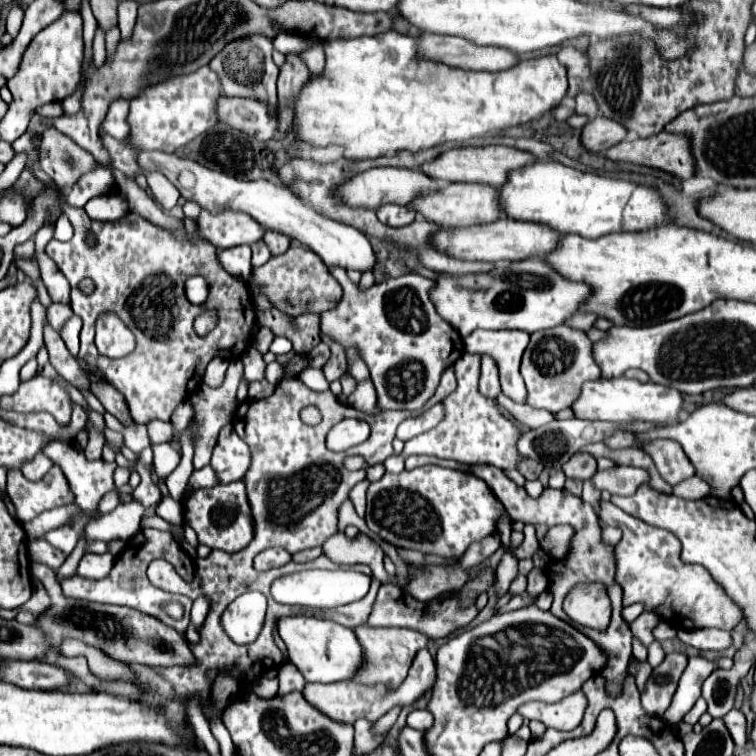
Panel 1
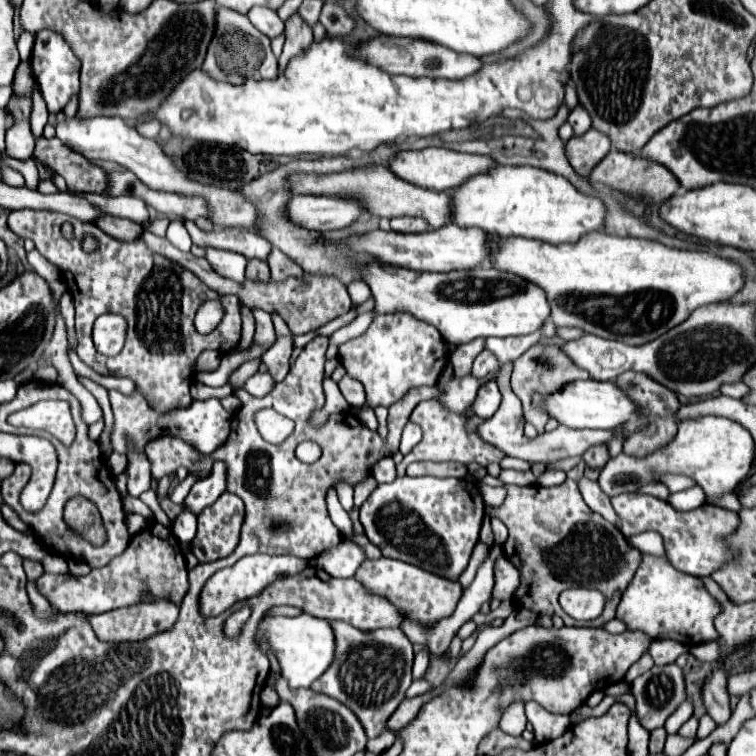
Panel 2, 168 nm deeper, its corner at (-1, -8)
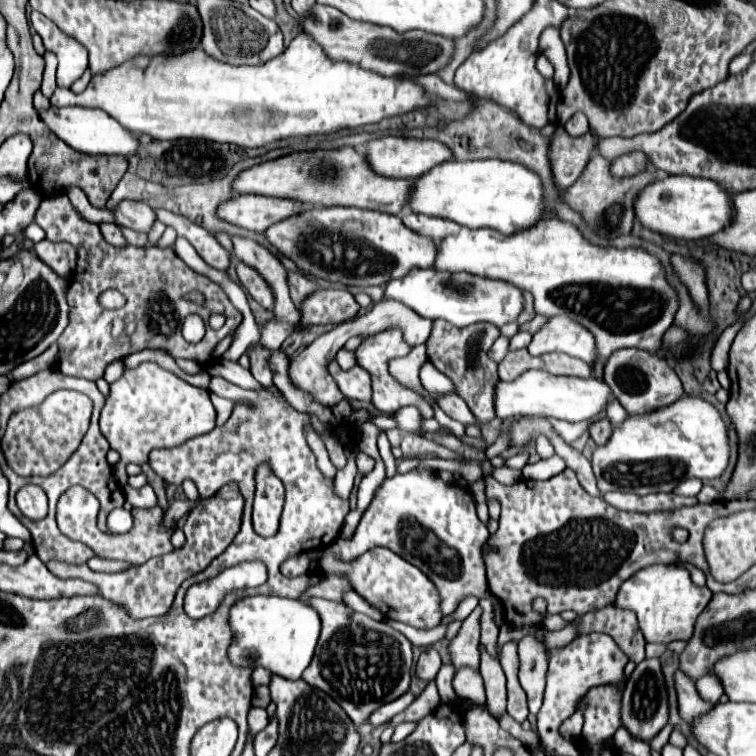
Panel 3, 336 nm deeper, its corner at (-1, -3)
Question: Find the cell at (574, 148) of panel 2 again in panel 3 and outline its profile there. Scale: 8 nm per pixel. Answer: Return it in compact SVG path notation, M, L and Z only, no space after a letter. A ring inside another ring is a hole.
M558 125L552 145L550 145L550 161L552 161L552 171L556 183L566 189L576 183L580 173L590 161L592 151L598 145L598 137L592 133L586 133L582 137L572 137L564 131L562 125Z

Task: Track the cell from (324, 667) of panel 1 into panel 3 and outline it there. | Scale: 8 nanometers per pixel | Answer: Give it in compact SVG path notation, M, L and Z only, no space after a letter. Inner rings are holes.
M264 595L240 599L230 609L230 627L234 631L234 639L228 655L234 665L260 665L270 669L274 675L292 681L300 679L310 665L322 629L314 607L304 605L298 599Z

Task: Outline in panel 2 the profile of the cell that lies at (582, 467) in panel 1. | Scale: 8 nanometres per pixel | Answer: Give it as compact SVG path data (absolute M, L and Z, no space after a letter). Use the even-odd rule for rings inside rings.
M596 444L596 446L590 446L584 454L582 454L582 460L592 466L592 468L602 468L606 462L608 462L610 454L608 454L608 446L606 444Z

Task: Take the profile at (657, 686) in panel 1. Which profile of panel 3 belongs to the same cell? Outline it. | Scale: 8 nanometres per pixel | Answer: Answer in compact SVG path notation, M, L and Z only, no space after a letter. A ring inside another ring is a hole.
M644 659L626 681L622 695L622 725L638 739L650 741L668 723L668 691L660 659Z

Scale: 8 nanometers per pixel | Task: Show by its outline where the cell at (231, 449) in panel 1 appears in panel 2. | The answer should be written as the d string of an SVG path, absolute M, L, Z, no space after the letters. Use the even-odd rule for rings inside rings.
M218 462L218 464L214 464L214 470L212 470L212 474L210 474L210 478L206 478L206 480L198 480L192 488L190 488L190 494L186 496L186 500L184 500L184 508L188 508L190 512L194 512L194 514L200 514L206 506L210 506L210 504L214 504L216 502L216 498L224 492L224 484L226 484L226 468Z

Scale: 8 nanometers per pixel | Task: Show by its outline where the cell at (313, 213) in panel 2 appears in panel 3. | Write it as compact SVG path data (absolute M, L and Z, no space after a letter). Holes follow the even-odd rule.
M240 195L220 205L218 217L248 231L266 231L268 225L274 225L274 221L290 217L290 213L300 213L302 209L304 205L300 201Z

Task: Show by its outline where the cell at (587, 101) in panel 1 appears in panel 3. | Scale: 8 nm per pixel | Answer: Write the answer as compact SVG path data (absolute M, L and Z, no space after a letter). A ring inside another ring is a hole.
M574 113L574 115L570 117L570 121L564 125L564 129L566 129L570 135L584 135L584 133L588 133L586 115L584 115L584 113Z

